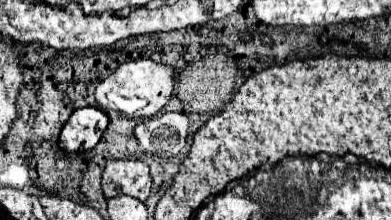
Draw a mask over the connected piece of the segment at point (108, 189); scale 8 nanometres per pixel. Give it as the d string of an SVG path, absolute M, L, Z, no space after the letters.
M110 160L102 174L102 190L106 198L130 194L138 200L146 200L150 194L152 178L148 164L140 160Z

